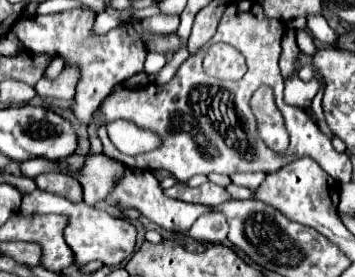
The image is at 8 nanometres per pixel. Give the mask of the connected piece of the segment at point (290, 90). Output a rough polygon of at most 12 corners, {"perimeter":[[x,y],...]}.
{"perimeter":[[298,68],[286,78],[284,100],[310,106],[320,90],[318,80],[300,80]]}

